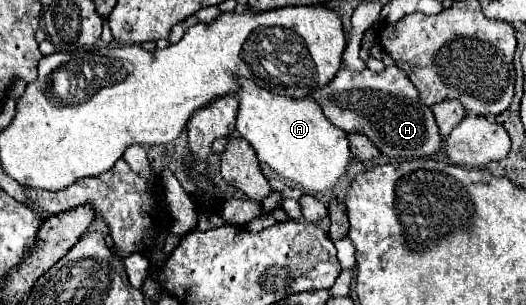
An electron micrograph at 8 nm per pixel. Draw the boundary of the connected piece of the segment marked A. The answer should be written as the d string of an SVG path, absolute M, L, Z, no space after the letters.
M240 80L240 90L236 96L240 100L236 132L252 144L260 162L268 164L280 176L310 194L330 192L338 184L340 176L346 174L352 158L348 136L324 118L322 108L312 98L294 100L288 96L278 96L256 86L252 80Z

